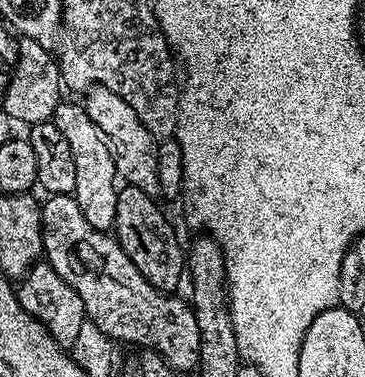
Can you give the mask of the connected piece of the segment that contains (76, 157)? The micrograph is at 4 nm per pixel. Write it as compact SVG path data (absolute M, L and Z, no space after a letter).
M69 99L59 101L52 120L60 135L68 139L68 147L72 147L72 160L76 163L76 187L72 196L78 202L84 219L99 231L113 230L120 185L116 180L112 155L108 155L108 147L104 147L104 139L100 131L96 131L96 123L88 119L81 104L73 105Z

